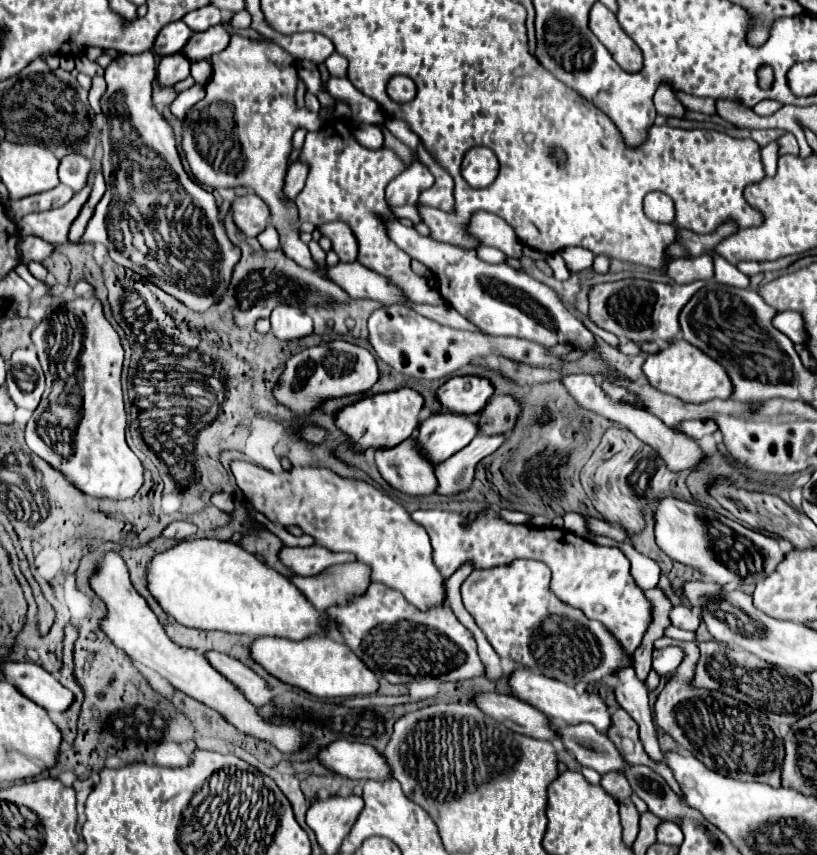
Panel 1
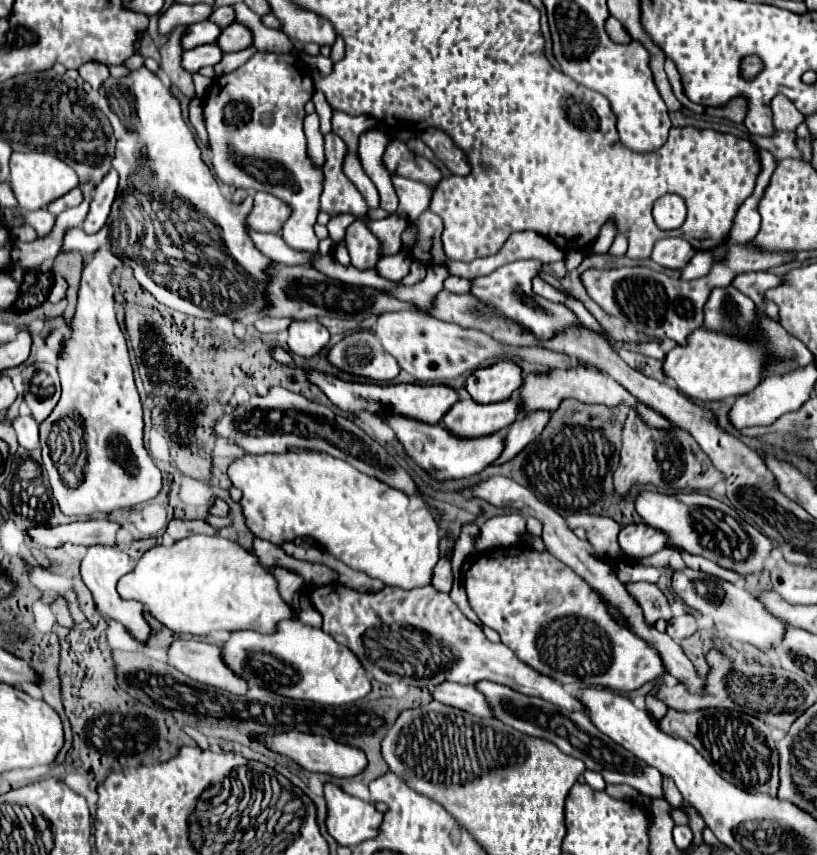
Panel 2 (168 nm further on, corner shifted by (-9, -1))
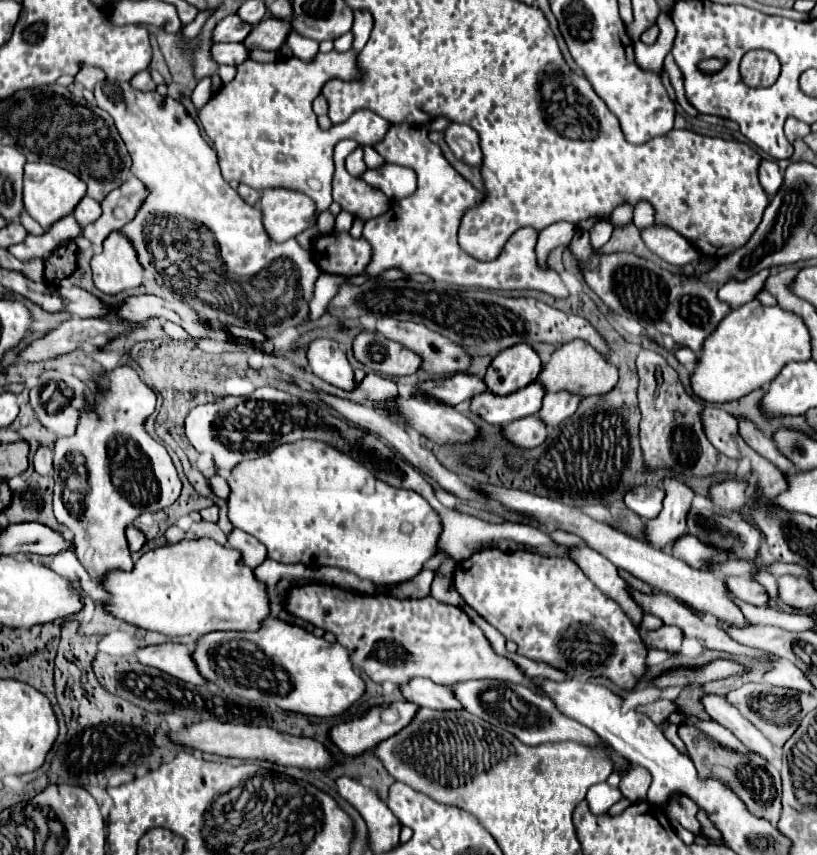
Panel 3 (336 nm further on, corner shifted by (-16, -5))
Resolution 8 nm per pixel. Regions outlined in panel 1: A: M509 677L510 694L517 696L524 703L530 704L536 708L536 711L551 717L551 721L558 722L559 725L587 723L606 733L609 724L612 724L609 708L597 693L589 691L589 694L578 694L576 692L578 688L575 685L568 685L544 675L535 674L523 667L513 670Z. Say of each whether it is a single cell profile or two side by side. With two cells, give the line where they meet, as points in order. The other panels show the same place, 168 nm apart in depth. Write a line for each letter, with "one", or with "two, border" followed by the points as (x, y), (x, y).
A: one

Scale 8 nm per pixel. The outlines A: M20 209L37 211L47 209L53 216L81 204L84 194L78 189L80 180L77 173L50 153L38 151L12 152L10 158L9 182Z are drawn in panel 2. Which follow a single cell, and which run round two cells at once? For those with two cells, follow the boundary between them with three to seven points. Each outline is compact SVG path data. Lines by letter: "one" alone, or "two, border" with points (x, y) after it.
A: two, border (77, 188), (71, 188), (61, 194), (46, 208)

